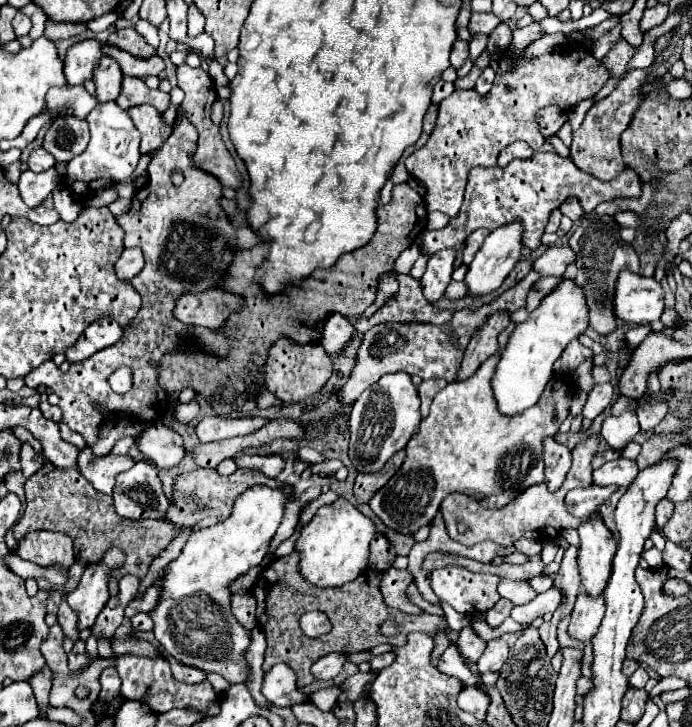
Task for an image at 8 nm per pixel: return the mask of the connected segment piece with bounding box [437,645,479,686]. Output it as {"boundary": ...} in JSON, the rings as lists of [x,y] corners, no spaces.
{"boundary":[[[447,647],[443,651],[443,655],[439,657],[437,661],[437,669],[441,673],[447,673],[447,675],[455,675],[455,677],[461,679],[465,686],[477,686],[479,685],[479,679],[473,676],[470,669],[465,665],[465,661],[461,659],[459,651],[455,647]]]}

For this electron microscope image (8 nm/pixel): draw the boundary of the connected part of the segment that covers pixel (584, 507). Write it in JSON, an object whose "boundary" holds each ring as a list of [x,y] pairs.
{"boundary":[[[591,485],[587,489],[571,489],[565,497],[567,509],[575,517],[587,517],[591,513],[597,513],[599,507],[617,491],[615,485]]]}

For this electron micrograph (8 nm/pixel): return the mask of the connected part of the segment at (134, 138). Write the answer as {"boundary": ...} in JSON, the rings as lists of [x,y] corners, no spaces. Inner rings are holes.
{"boundary":[[[115,101],[99,103],[87,115],[87,123],[89,123],[89,129],[91,129],[91,141],[79,157],[69,161],[67,181],[65,181],[69,185],[69,189],[79,197],[85,197],[95,187],[97,189],[109,187],[109,185],[115,185],[115,183],[129,179],[135,173],[139,157],[141,157],[139,131],[135,129],[127,111],[123,111]],[[69,179],[71,179],[71,183],[69,183]]]}

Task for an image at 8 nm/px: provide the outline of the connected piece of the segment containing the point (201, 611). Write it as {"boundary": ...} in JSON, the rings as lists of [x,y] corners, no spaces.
{"boundary":[[[285,483],[281,489],[271,489],[265,485],[253,485],[247,491],[243,491],[233,505],[231,515],[225,521],[219,521],[217,525],[205,527],[205,529],[197,529],[191,533],[191,537],[187,539],[181,555],[171,561],[165,569],[165,579],[159,583],[163,587],[161,599],[157,603],[157,607],[149,613],[155,627],[155,639],[167,649],[167,653],[171,657],[175,657],[177,661],[197,667],[201,671],[213,671],[223,675],[229,683],[245,683],[247,679],[247,663],[243,661],[243,651],[249,645],[251,633],[247,633],[239,621],[235,621],[231,607],[229,607],[229,597],[231,593],[227,591],[227,585],[231,581],[235,581],[239,575],[247,573],[251,567],[259,565],[261,559],[265,557],[265,553],[269,551],[269,543],[273,539],[273,535],[277,533],[285,509],[291,503],[291,495],[293,495],[293,485]]]}

